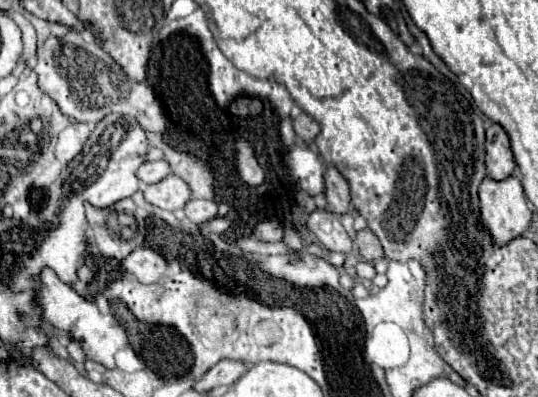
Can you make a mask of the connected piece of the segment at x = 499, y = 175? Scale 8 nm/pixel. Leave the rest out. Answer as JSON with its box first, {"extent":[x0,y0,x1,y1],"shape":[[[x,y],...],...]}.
{"extent":[485,123,515,181],"shape":[[[493,123],[487,129],[487,143],[485,143],[485,167],[491,179],[495,181],[503,181],[509,175],[513,175],[515,171],[515,159],[509,147],[509,137],[505,133],[505,129],[497,123]]]}

